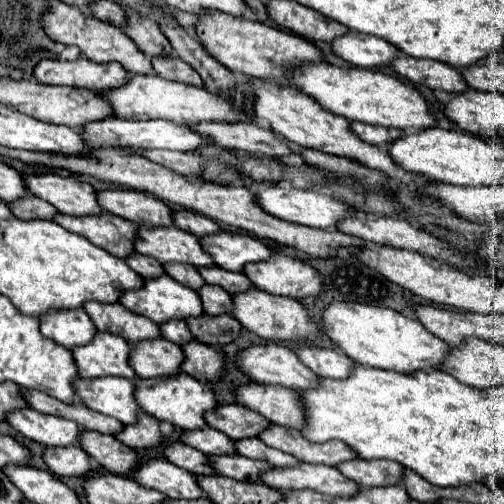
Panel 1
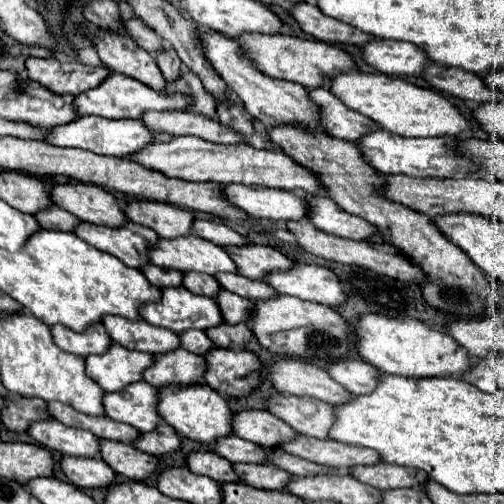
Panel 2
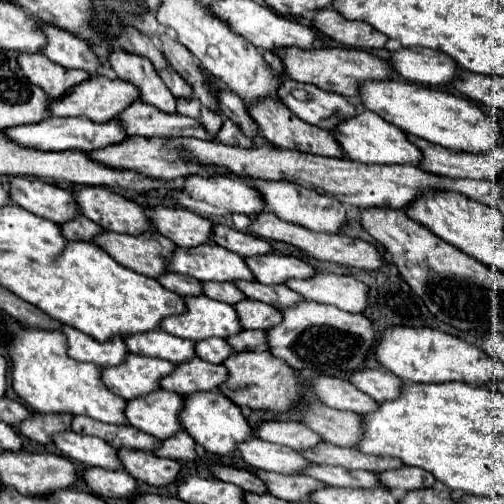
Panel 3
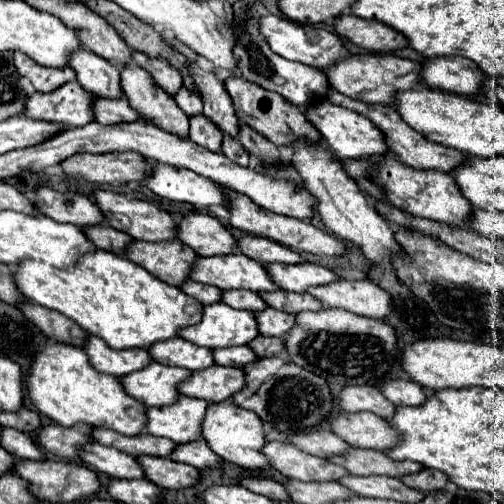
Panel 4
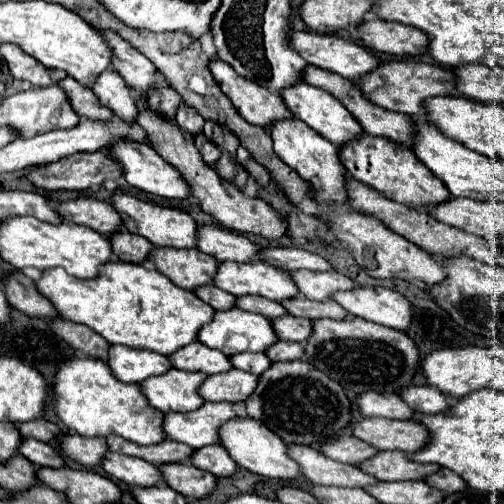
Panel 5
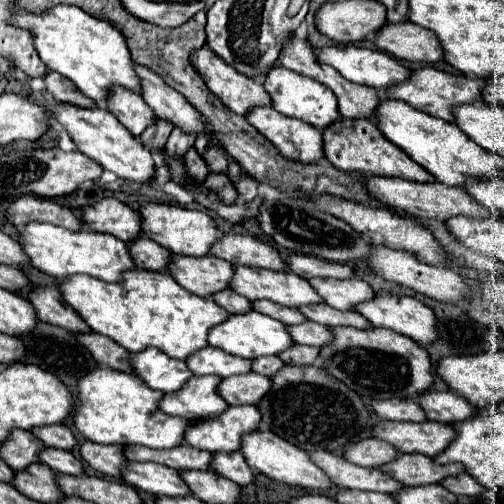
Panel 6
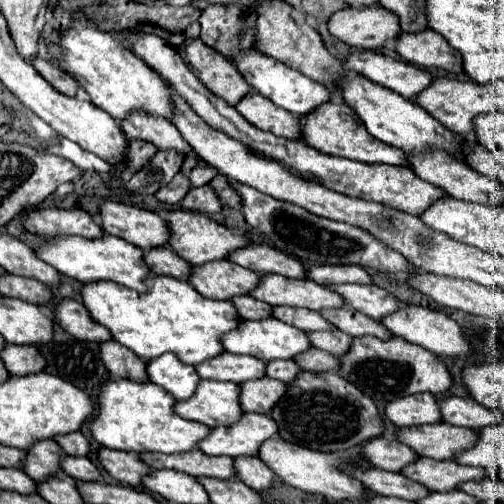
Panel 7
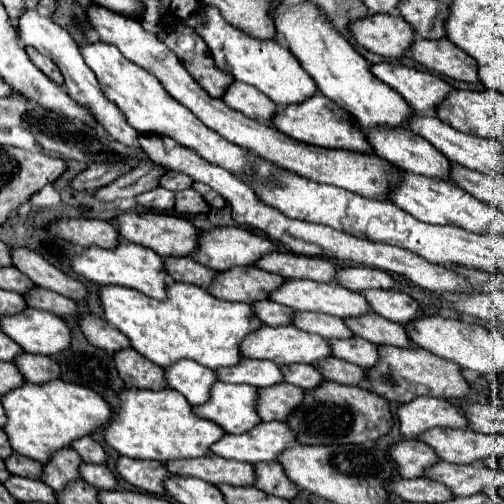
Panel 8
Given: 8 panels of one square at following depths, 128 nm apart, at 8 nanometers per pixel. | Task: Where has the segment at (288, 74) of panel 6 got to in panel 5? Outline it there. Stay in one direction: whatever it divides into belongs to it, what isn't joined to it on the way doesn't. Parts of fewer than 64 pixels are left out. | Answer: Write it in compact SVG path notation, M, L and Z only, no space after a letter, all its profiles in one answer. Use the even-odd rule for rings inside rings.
M300 80L300 84L292 84L292 86L284 88L284 92L280 92L280 96L294 118L306 122L310 128L314 128L318 134L322 134L326 140L330 140L334 146L340 146L352 138L360 136L360 132L364 132L362 126L350 116L350 112L330 92L324 92L302 80Z

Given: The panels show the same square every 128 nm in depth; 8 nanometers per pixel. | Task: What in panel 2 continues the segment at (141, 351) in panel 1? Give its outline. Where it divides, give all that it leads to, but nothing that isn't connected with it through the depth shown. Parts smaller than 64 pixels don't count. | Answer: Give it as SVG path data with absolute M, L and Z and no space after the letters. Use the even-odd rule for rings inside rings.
M178 348L176 352L154 358L154 366L144 372L144 380L154 388L164 388L170 384L192 386L204 382L204 372L208 370L204 356L196 356L184 348Z

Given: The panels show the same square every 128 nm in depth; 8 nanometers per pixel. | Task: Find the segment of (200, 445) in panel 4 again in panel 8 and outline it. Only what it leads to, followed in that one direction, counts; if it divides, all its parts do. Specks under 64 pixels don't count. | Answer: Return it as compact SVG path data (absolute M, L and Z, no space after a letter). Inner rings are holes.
M278 462L272 464L256 464L256 488L264 490L266 494L280 496L286 500L292 500L298 496L298 486L288 480L284 468Z

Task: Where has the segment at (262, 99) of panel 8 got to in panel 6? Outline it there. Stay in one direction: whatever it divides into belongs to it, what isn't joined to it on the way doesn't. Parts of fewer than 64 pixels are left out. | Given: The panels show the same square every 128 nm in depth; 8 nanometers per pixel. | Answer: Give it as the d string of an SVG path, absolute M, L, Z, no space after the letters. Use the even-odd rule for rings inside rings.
M256 106L248 110L246 120L290 160L318 162L324 156L322 132L298 118L288 118L272 106Z

